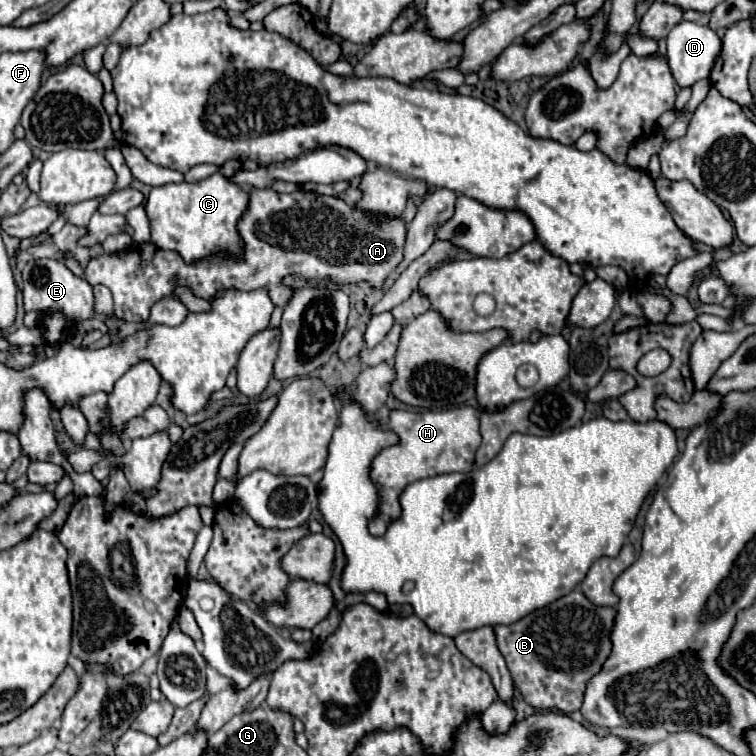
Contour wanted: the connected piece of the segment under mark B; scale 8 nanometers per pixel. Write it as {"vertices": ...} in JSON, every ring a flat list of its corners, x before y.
{"vertices":[[581,590,527,614,515,624,495,626,499,650,507,662,515,686,535,710,559,710,571,714,581,708,583,692,593,674,609,656,609,630,615,608,595,606]]}

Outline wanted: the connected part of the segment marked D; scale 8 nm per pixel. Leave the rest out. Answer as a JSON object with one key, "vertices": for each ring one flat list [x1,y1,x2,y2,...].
{"vertices":[[679,22,667,36,667,60,669,60,669,68,671,74,675,78,675,82,681,88,689,88,693,86,697,80,705,80,711,74,711,68,715,64,715,58,721,52,721,40,719,36,709,30,709,26,699,26,695,22]]}

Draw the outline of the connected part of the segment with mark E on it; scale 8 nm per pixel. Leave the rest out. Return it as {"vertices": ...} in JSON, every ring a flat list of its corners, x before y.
{"vertices":[[31,260,23,268,23,294,29,296,25,302,25,310,39,310,39,312,61,312,69,322,91,320,97,318,95,312,95,296,89,282,77,278,61,260]]}

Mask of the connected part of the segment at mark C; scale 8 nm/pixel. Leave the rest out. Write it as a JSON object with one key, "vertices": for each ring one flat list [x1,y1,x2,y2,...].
{"vertices":[[219,172,195,184,179,182,153,188,145,202,145,210,151,222,151,240,161,250,177,252,187,264,223,252,231,258,241,260,243,240,239,236,237,222,245,214,247,204,249,204,249,192,243,190,241,186,233,186]]}

